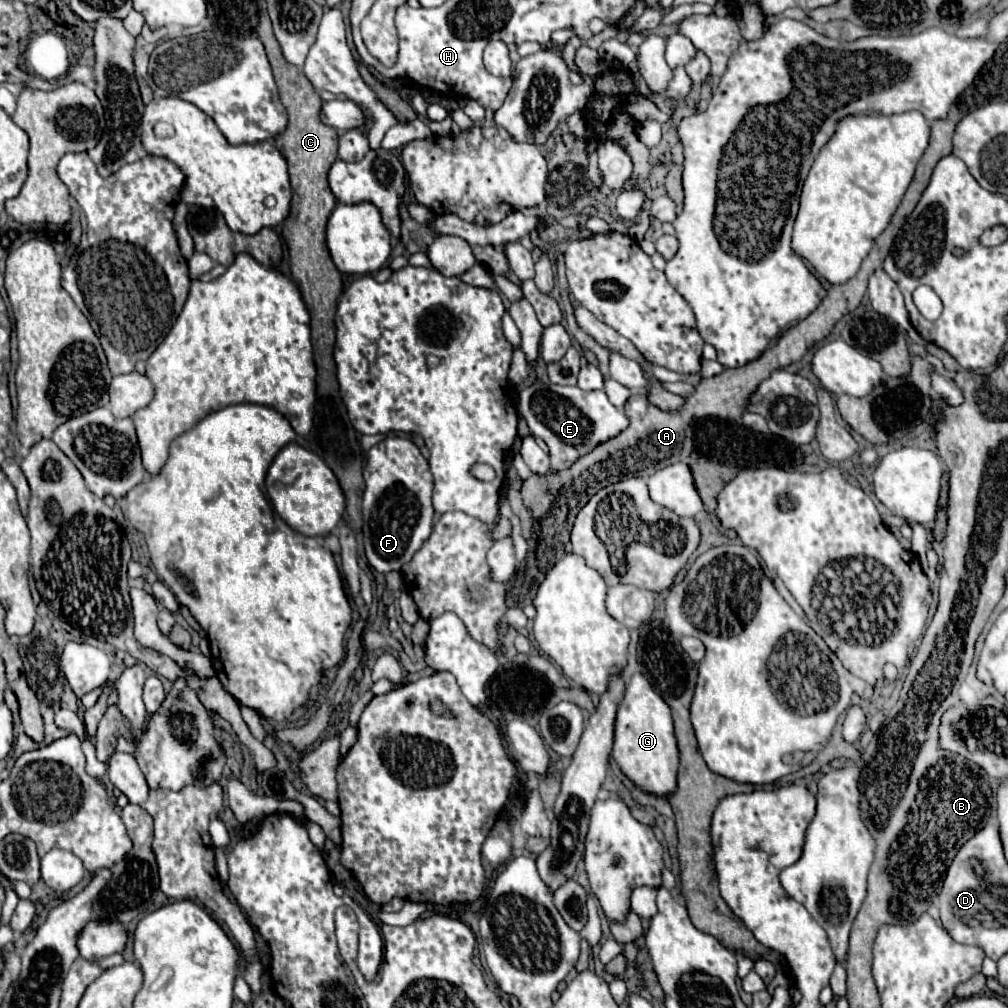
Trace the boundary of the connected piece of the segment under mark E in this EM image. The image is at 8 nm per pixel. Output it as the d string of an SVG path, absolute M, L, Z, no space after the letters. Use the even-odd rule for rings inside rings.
M536 381L520 393L518 413L526 419L530 433L544 439L550 451L550 469L554 473L568 469L578 457L584 457L602 441L616 437L628 427L628 417L624 411L616 409L604 391L584 391L578 387L544 385Z

